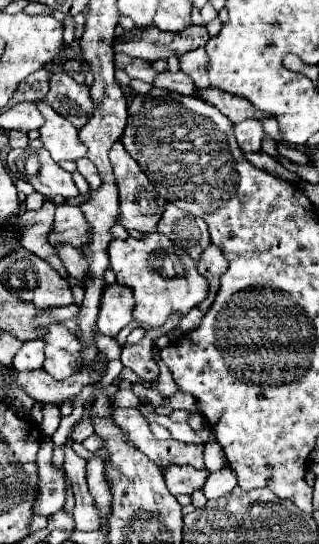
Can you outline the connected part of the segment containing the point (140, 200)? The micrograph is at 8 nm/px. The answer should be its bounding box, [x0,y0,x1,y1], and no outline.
[109,142,167,234]

